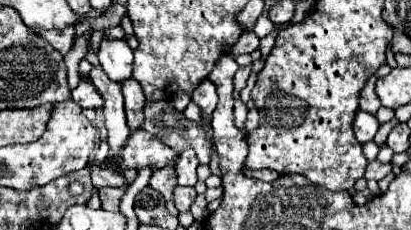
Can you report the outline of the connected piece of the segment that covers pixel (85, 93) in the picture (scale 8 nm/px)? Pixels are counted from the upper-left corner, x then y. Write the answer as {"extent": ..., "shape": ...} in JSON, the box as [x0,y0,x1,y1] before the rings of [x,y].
{"extent":[71,81,103,109],"shape":[[[79,81],[79,85],[71,91],[71,97],[83,109],[99,109],[99,107],[103,107],[103,99],[101,99],[99,91],[89,81]]]}

